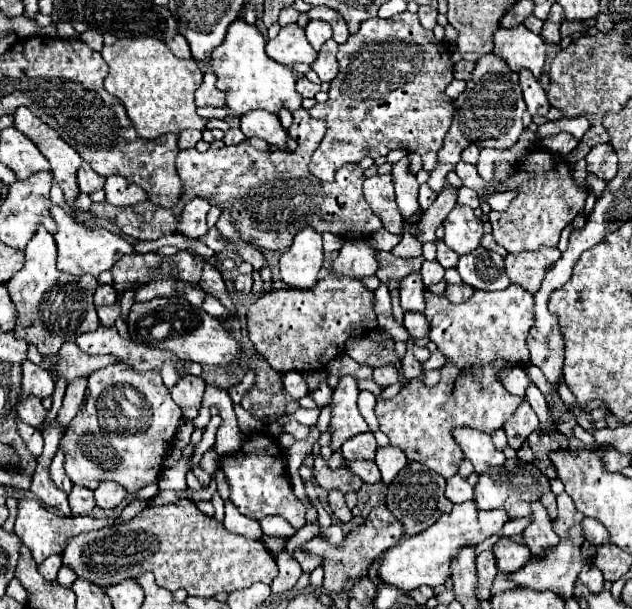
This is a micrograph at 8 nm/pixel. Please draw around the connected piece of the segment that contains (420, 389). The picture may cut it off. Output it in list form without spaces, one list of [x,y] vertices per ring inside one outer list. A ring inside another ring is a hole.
[[[510,285],[502,291],[474,291],[474,295],[456,305],[450,303],[444,295],[434,295],[426,291],[426,311],[430,323],[430,341],[438,345],[438,351],[448,357],[448,363],[442,367],[442,381],[436,387],[426,387],[420,379],[412,379],[408,385],[400,389],[400,393],[390,401],[376,403],[376,417],[380,431],[388,435],[390,445],[402,447],[410,461],[418,461],[428,465],[432,471],[442,475],[444,479],[458,473],[460,461],[464,459],[460,447],[452,437],[454,427],[476,427],[480,431],[496,431],[504,425],[504,421],[514,413],[516,405],[520,405],[520,397],[512,397],[502,389],[496,373],[504,367],[526,367],[528,363],[528,347],[526,337],[530,327],[534,325],[534,301],[528,291],[518,285]]]

